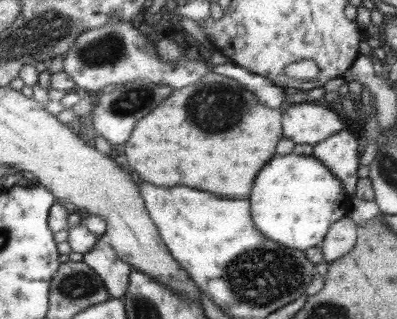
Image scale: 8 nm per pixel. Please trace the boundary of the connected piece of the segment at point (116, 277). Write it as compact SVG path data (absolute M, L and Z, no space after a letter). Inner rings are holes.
M105 234L98 237L97 245L93 245L93 249L83 255L82 261L90 264L102 278L111 298L119 299L125 295L129 287L131 267L117 257Z

